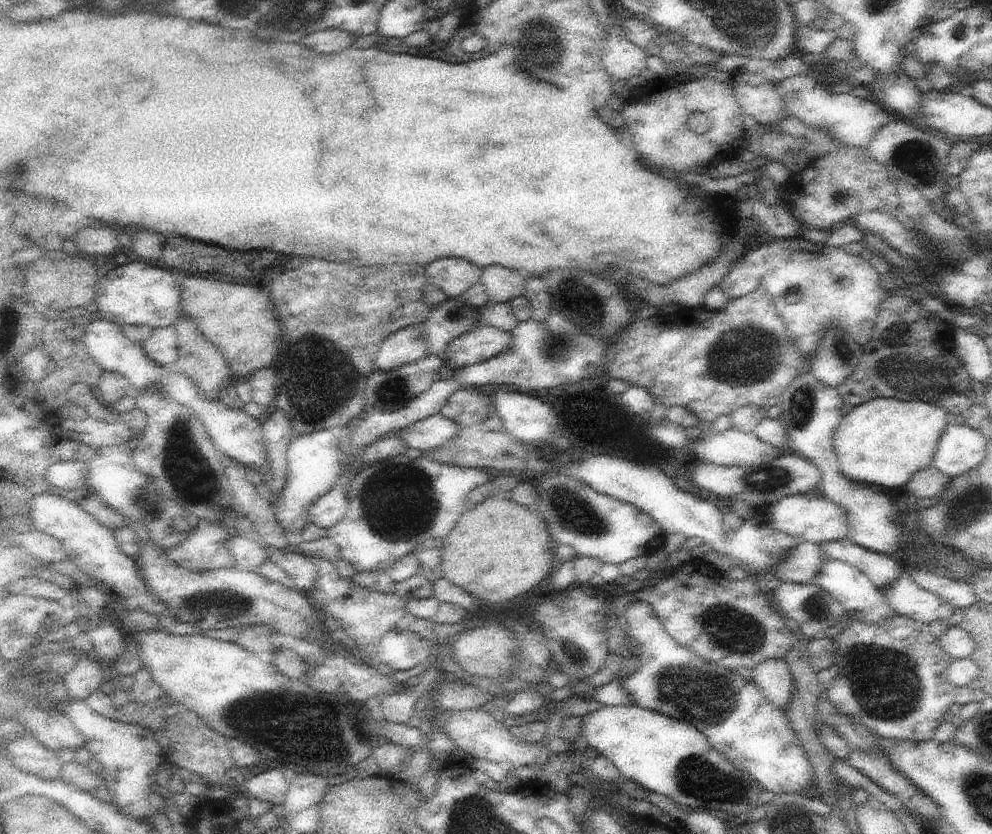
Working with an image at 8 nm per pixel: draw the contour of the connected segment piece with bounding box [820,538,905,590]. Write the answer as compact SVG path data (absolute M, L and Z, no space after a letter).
M846 538L820 545L825 559L836 559L861 570L880 589L890 586L905 570L894 557L878 554Z

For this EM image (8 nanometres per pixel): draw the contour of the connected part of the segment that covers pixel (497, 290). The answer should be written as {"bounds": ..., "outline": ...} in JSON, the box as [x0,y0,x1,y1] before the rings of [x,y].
{"bounds":[480,265,527,303],"outline":[[[490,265],[483,268],[480,282],[485,286],[490,302],[509,303],[514,297],[522,295],[527,283],[527,274],[502,265]]]}

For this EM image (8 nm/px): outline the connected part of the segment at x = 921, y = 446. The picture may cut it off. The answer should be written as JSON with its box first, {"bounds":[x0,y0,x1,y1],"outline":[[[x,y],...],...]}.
{"bounds":[833,397,950,492],"outline":[[[876,397],[855,406],[833,434],[841,471],[850,482],[902,492],[914,474],[933,464],[938,443],[950,421],[946,410],[924,401]]]}

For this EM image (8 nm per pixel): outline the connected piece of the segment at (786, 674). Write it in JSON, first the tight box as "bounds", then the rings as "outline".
{"bounds":[751,659,794,711],"outline":[[[766,659],[753,668],[751,678],[774,706],[786,711],[794,690],[794,679],[784,659]]]}

